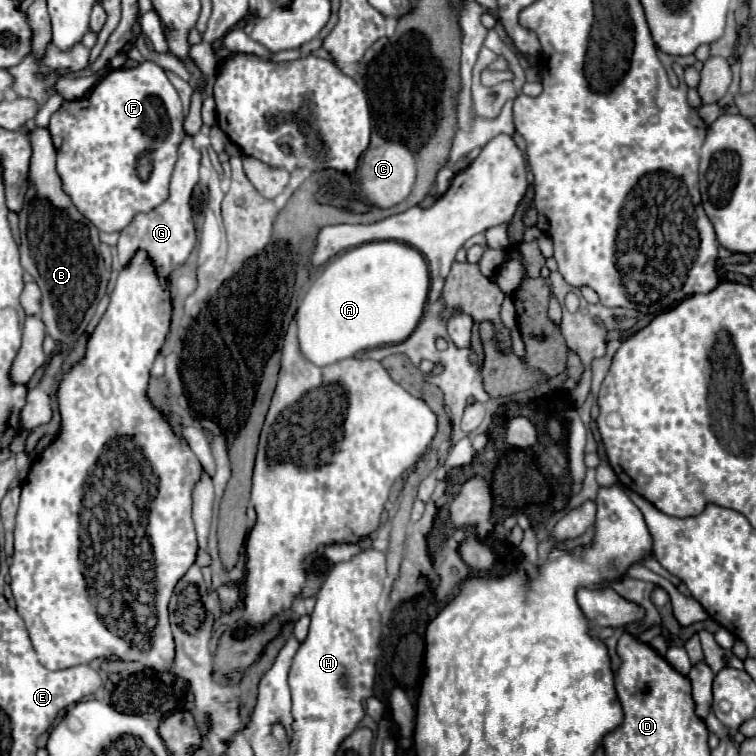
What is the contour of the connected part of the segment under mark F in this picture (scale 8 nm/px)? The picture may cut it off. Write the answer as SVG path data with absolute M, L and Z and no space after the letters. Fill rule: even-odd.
M143 61L141 65L137 65L135 69L115 69L115 71L109 71L103 79L99 79L99 83L93 87L91 95L87 97L81 97L81 99L73 99L73 101L65 101L53 115L51 115L51 121L49 121L49 133L51 133L51 139L53 139L53 147L57 151L57 173L61 177L61 183L63 183L63 191L71 197L73 205L79 209L79 213L83 217L87 217L99 231L105 231L105 233L113 233L113 231L121 231L125 229L135 215L139 213L147 213L151 211L153 207L157 207L159 203L165 201L165 195L169 193L169 179L171 179L171 173L173 173L173 167L175 167L175 161L177 161L177 151L179 151L179 145L183 141L183 111L181 111L181 99L177 95L177 89L171 85L171 81L167 79L165 71L153 63L153 61ZM147 127L153 127L153 135L147 133ZM143 153L151 153L149 155L149 161L145 161L145 165L139 161Z

